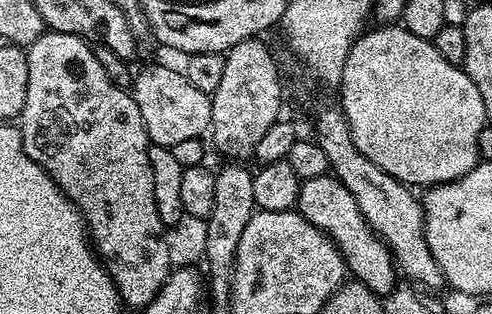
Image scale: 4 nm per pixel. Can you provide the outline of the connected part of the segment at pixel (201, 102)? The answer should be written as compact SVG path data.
M146 67L135 77L132 94L136 109L140 109L146 135L155 147L172 148L180 141L202 139L210 130L210 96L192 85L189 74L182 72L181 75L170 67Z

